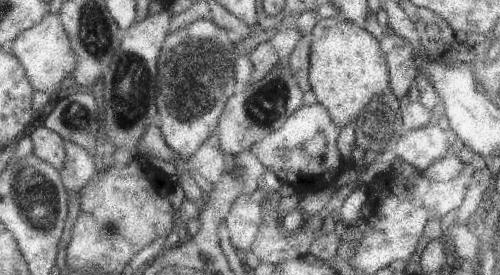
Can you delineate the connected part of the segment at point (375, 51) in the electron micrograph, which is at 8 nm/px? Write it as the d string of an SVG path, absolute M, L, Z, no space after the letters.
M339 16L323 18L313 26L307 80L311 88L309 94L315 96L317 104L325 108L339 130L355 122L371 96L387 96L391 92L387 64L383 52L379 50L379 42L363 28L349 24Z

